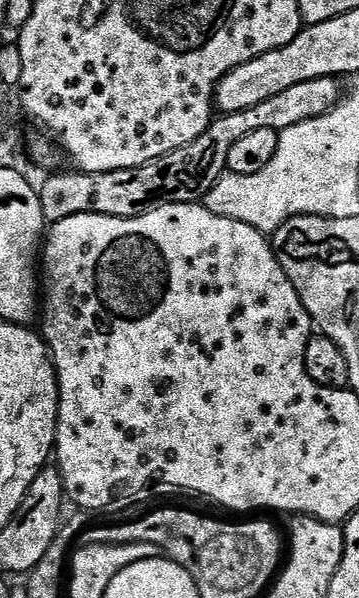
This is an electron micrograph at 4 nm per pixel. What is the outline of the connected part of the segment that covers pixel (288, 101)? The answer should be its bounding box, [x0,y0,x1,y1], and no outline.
[37,76,341,225]

